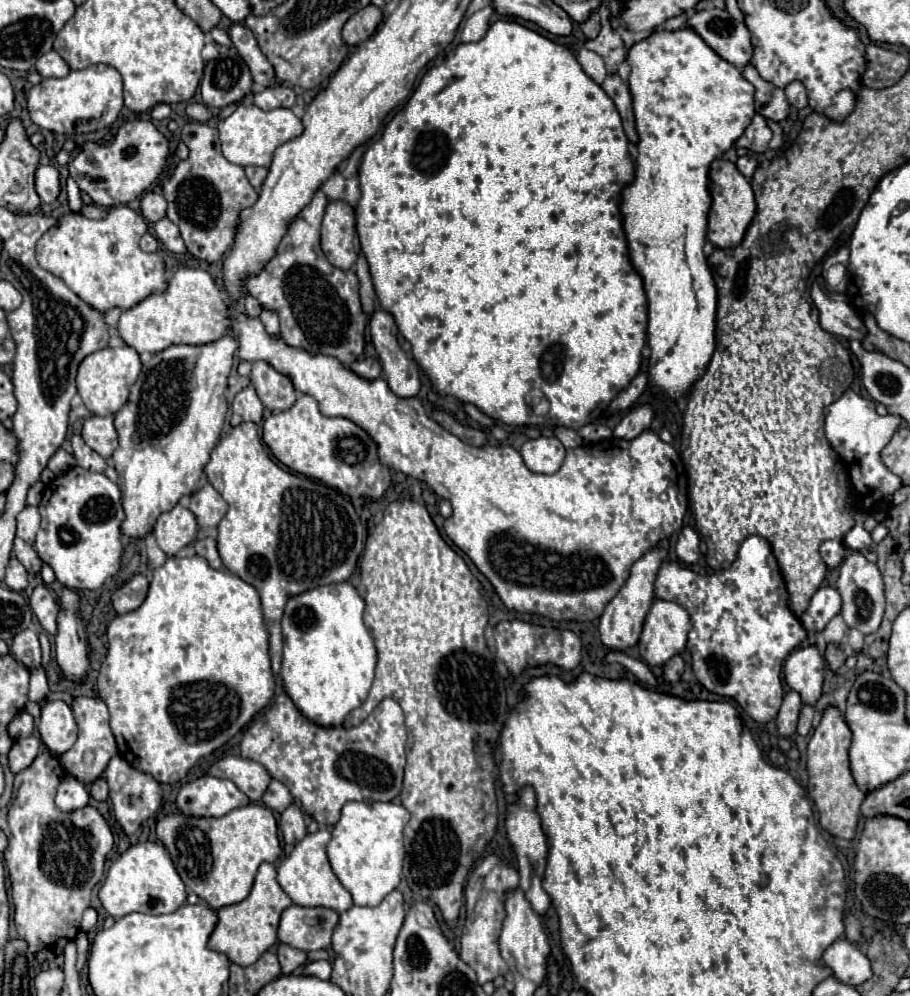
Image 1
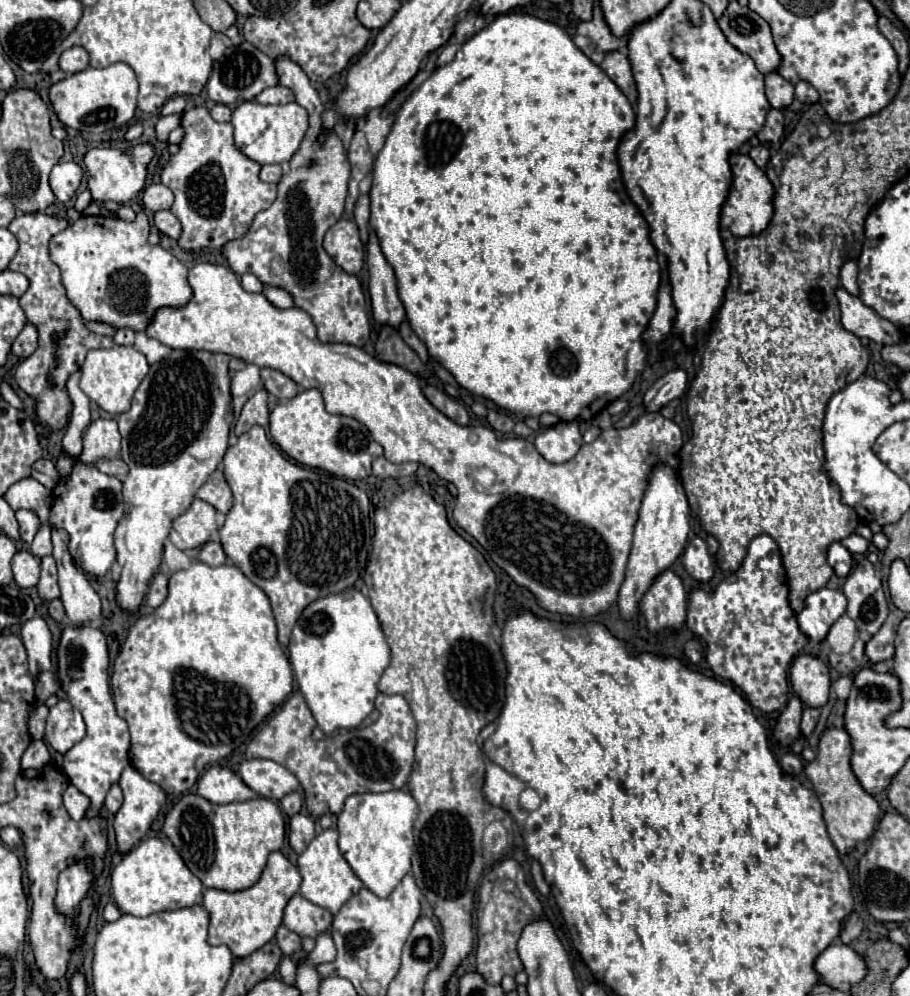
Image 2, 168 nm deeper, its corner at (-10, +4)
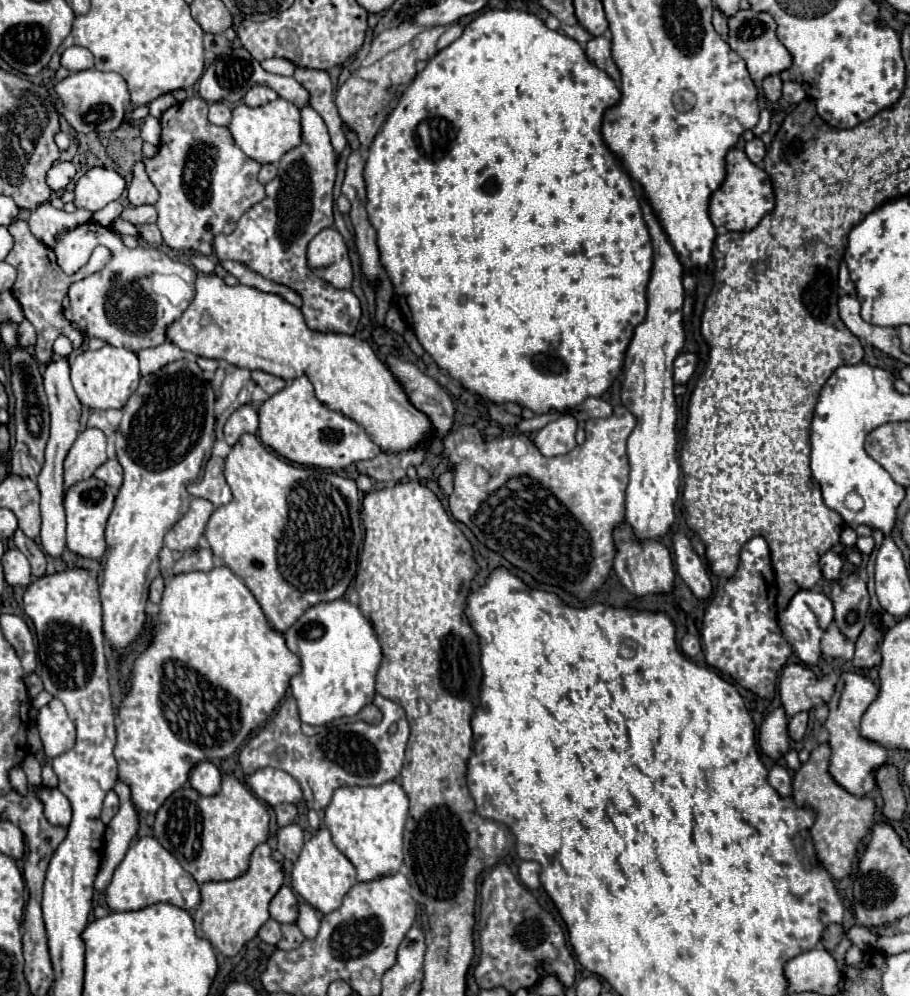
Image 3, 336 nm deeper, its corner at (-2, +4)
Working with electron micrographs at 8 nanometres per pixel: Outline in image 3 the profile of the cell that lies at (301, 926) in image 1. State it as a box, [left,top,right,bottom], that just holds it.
[270,885,298,923]

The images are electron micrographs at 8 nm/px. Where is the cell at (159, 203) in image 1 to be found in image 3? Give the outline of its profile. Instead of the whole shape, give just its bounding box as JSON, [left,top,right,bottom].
[128,161,158,205]

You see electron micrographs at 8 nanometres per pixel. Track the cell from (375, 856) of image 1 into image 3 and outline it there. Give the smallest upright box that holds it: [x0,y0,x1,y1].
[324,781,408,881]

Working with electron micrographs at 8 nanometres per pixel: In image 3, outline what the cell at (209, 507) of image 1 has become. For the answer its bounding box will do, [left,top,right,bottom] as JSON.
[188,455,232,507]

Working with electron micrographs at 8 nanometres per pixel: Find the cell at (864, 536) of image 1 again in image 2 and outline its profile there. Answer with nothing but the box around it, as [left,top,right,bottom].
[842,533,870,553]

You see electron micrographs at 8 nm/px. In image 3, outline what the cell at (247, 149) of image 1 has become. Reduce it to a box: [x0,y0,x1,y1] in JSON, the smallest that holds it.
[228,97,302,163]

